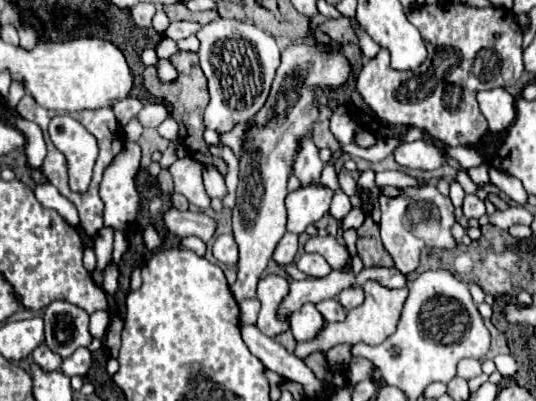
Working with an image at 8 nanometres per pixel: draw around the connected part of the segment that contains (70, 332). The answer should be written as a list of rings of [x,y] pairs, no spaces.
[[[69,302],[49,304],[43,320],[45,344],[61,358],[71,356],[81,346],[89,346],[93,340],[89,334],[89,316]]]

